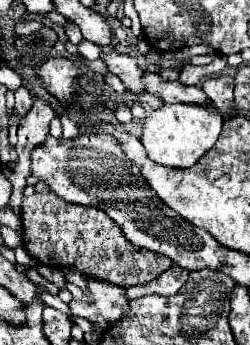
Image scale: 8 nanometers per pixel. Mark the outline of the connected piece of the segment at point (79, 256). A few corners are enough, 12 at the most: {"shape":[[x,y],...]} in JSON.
{"shape":[[45,182],[23,200],[23,248],[129,288],[173,266],[103,210]]}

